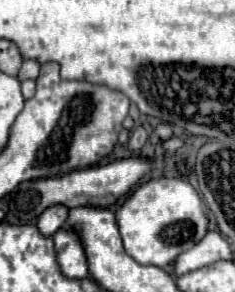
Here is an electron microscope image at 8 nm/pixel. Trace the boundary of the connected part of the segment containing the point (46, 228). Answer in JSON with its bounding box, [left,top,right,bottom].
[37,205,69,237]

